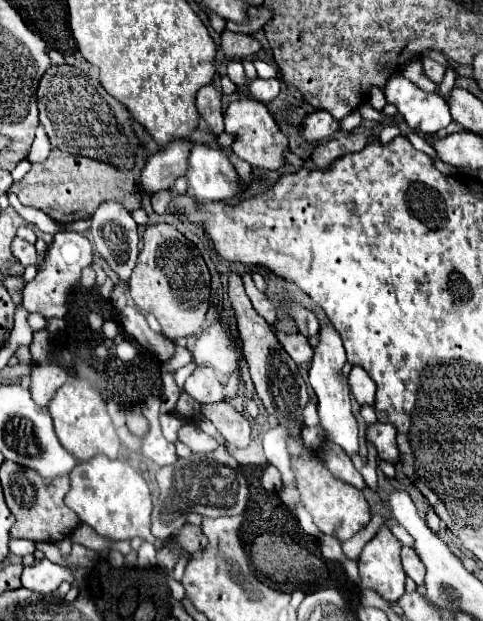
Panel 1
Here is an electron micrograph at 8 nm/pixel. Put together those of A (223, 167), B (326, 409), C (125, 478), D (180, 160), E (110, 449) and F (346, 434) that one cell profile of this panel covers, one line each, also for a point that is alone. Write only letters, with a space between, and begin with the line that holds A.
A
B F
C
D
E

